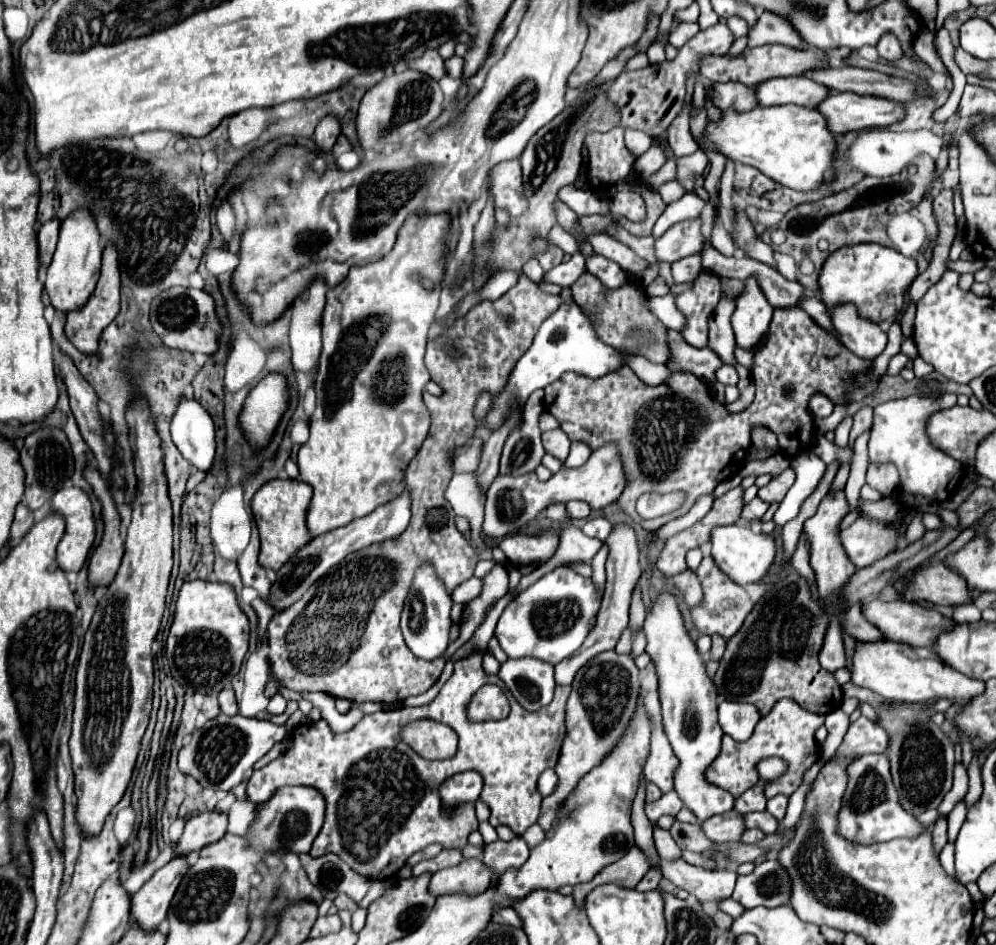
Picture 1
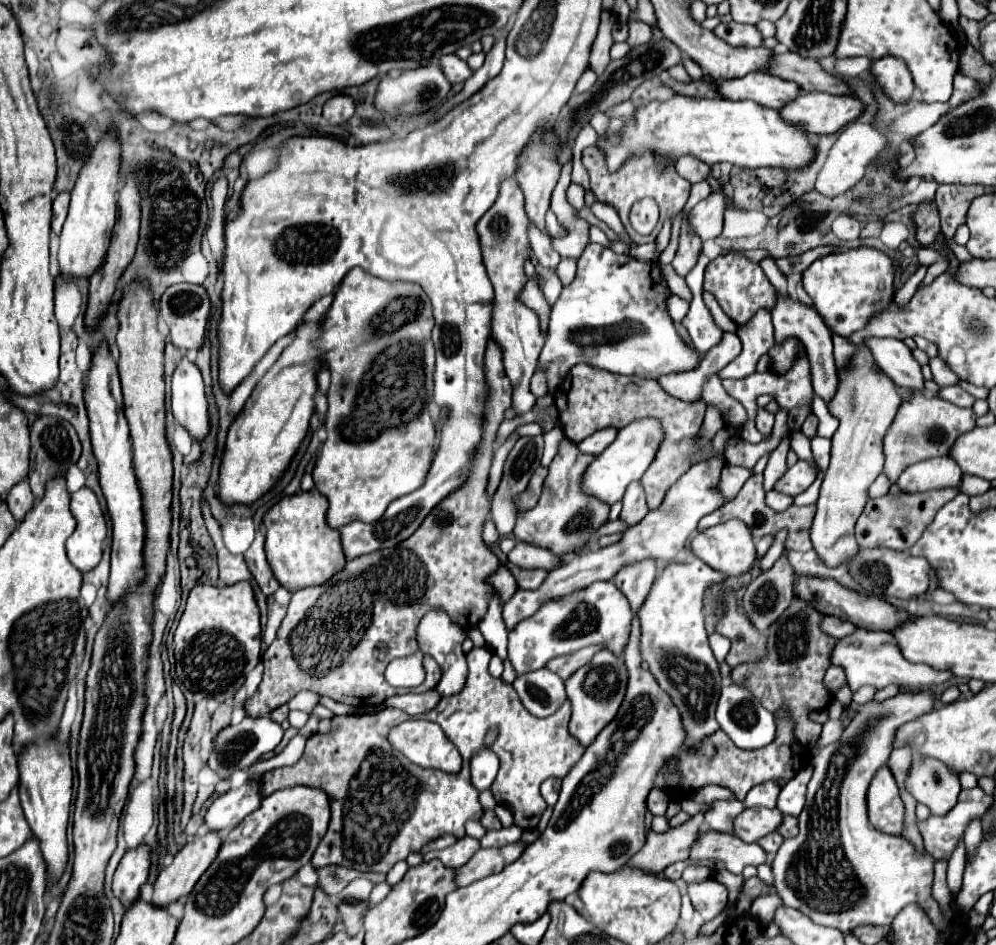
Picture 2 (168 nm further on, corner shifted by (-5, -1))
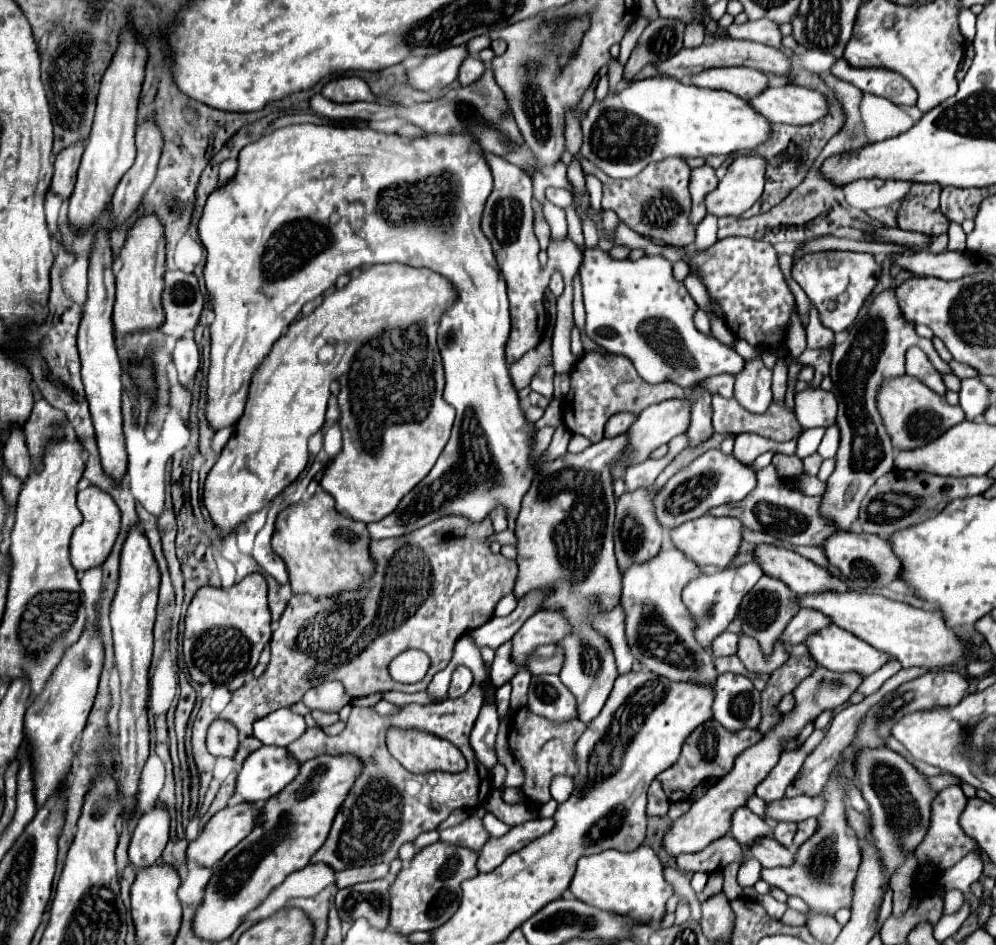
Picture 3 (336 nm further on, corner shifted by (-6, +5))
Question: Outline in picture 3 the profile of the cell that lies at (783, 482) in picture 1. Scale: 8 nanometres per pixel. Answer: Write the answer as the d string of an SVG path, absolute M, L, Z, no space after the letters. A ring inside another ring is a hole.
M810 454L810 456L802 458L802 464L804 464L804 474L816 476L816 474L818 474L818 470L820 470L822 458L820 458L820 454Z

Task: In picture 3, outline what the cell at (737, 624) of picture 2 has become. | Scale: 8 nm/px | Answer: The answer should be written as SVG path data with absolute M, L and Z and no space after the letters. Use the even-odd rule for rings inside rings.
M740 632L738 636L740 636L740 640L738 640L736 654L742 660L742 664L746 666L746 670L750 670L750 672L770 674L788 660L788 652L786 652L784 644L780 644L780 640L774 644L772 656L764 656L760 652L760 644L756 644L756 640L752 640L750 636L744 636L744 632Z

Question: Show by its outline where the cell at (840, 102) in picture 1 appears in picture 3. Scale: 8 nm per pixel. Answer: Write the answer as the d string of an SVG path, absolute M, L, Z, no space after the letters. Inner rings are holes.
M784 84L778 88L770 86L760 96L750 100L750 104L772 124L794 126L822 120L830 110L828 98L822 92L798 84Z

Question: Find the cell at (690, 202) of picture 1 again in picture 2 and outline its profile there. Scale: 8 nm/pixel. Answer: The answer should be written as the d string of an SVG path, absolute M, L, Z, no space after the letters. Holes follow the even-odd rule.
M654 241L630 249L629 255L637 260L658 259L660 255L657 254L655 251L656 251L656 244Z

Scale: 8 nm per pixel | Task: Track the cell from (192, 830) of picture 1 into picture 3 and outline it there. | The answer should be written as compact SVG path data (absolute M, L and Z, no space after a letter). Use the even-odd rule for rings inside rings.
M262 746L252 752L236 778L234 796L260 808L270 796L280 792L298 774L300 764L292 760L286 748Z

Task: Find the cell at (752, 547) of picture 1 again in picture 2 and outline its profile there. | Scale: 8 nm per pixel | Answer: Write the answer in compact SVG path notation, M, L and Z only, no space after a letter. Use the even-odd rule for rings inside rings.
M729 520L729 522L723 522L723 524L711 526L703 532L697 532L697 536L687 542L687 546L699 560L703 560L707 566L711 566L713 570L717 570L725 576L739 576L739 574L747 572L757 560L751 532L739 520Z

